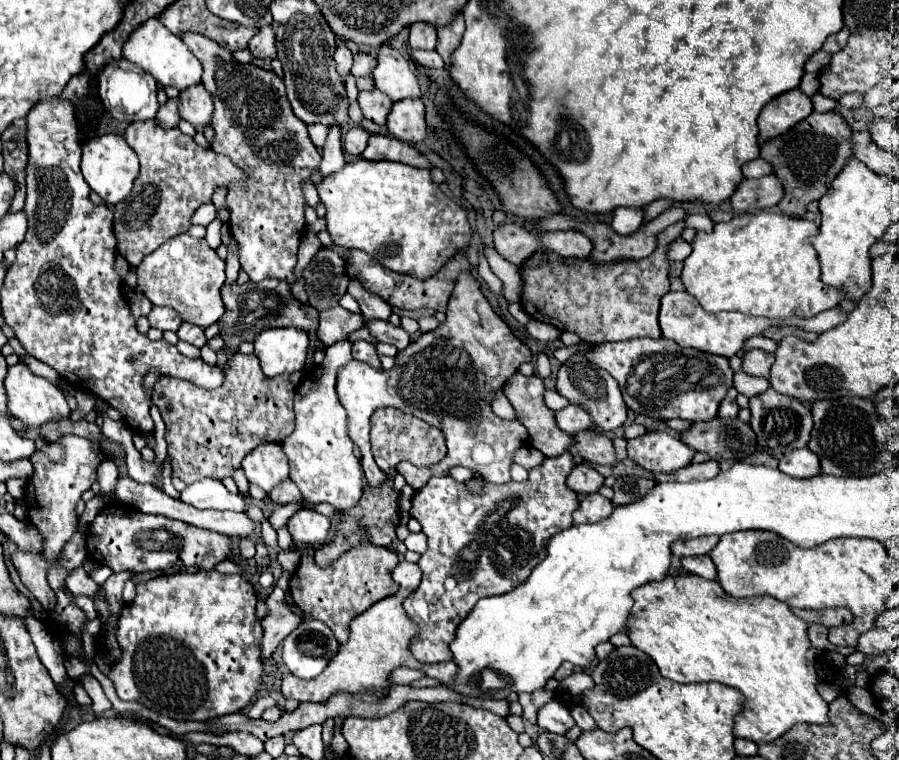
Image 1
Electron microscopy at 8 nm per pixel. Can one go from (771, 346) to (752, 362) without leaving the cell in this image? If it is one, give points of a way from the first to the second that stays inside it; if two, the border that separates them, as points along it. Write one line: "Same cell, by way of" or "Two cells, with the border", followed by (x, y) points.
Two cells, with the border (746, 352), (750, 352), (750, 350), (754, 350), (754, 348), (759, 348), (760, 350), (764, 350), (769, 354), (775, 354)

